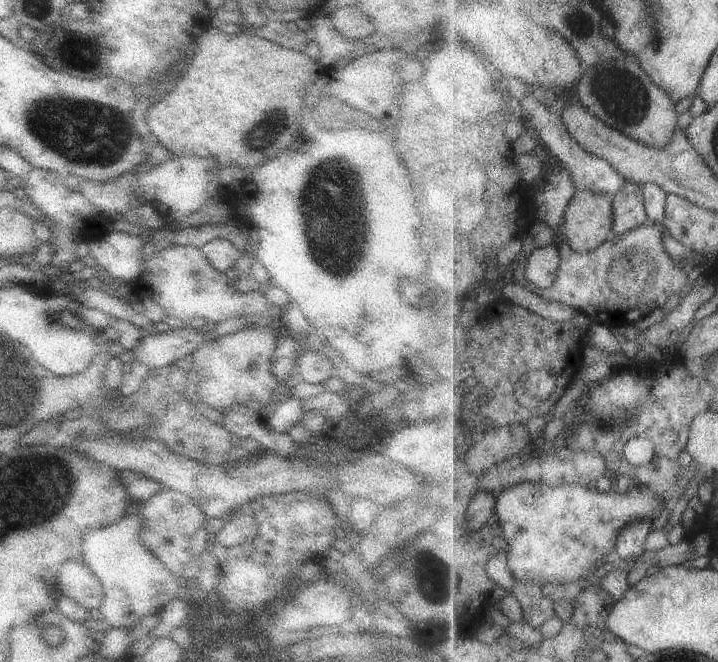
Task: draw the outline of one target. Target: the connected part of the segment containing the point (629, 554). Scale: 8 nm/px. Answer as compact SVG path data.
M642 519L631 523L619 532L619 543L617 544L617 554L624 560L636 559L646 552L646 538L651 533L651 519Z

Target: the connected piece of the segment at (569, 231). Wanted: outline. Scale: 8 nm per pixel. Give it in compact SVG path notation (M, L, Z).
M581 190L574 194L570 206L564 212L562 242L569 243L576 252L589 253L601 247L614 234L615 225L615 198L606 193Z

